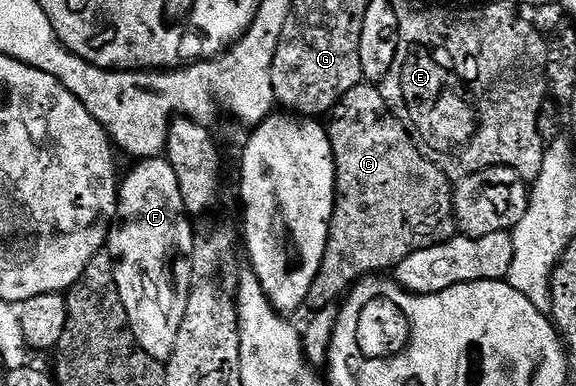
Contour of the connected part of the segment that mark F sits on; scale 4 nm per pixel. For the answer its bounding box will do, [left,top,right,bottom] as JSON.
[106,156,196,363]

